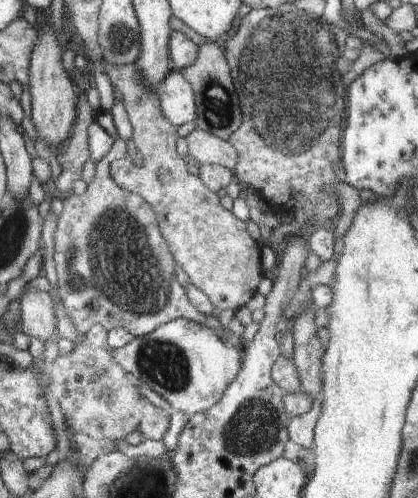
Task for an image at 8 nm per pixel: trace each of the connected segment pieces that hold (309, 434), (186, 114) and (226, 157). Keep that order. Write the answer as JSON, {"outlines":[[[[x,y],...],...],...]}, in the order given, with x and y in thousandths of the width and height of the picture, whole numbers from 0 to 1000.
{"outlines":[[[[751,801],[744,821],[725,833],[694,839],[687,849],[689,890],[715,900],[754,900],[751,873],[761,837],[770,827],[770,805]]],[[[426,141],[409,143],[380,183],[388,229],[419,253],[435,253],[471,237],[467,189]]],[[[474,257],[452,267],[445,281],[455,313],[483,331],[526,331],[560,345],[567,301],[543,281]]]]}

